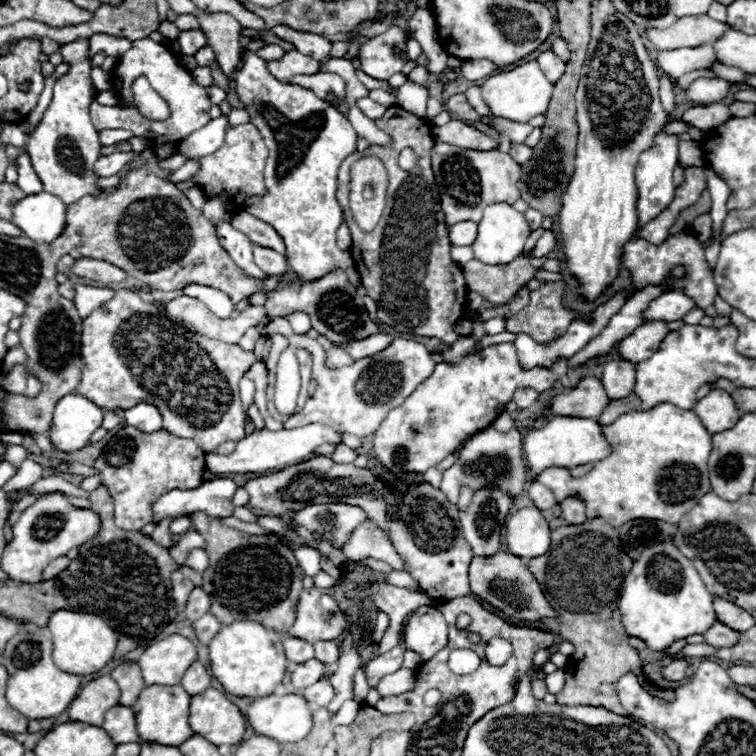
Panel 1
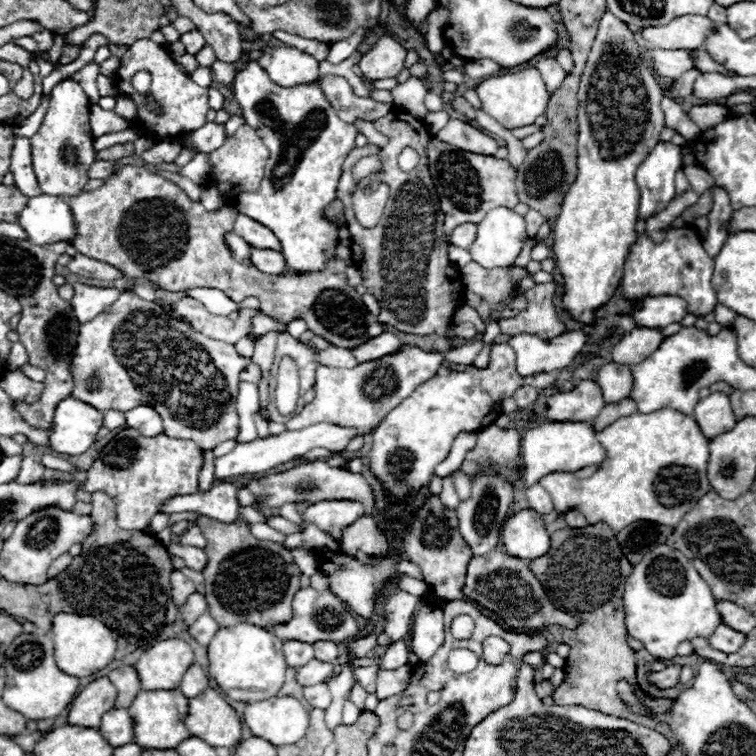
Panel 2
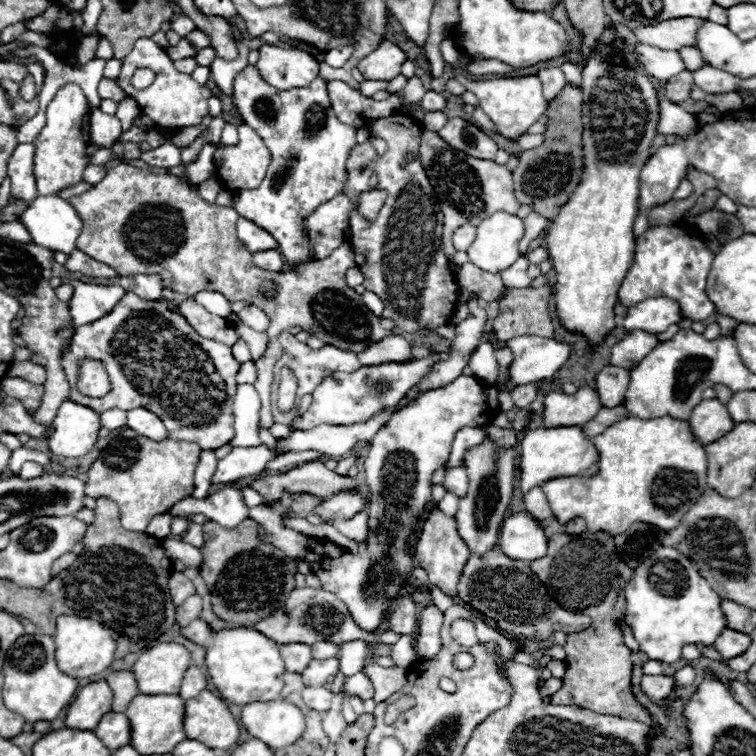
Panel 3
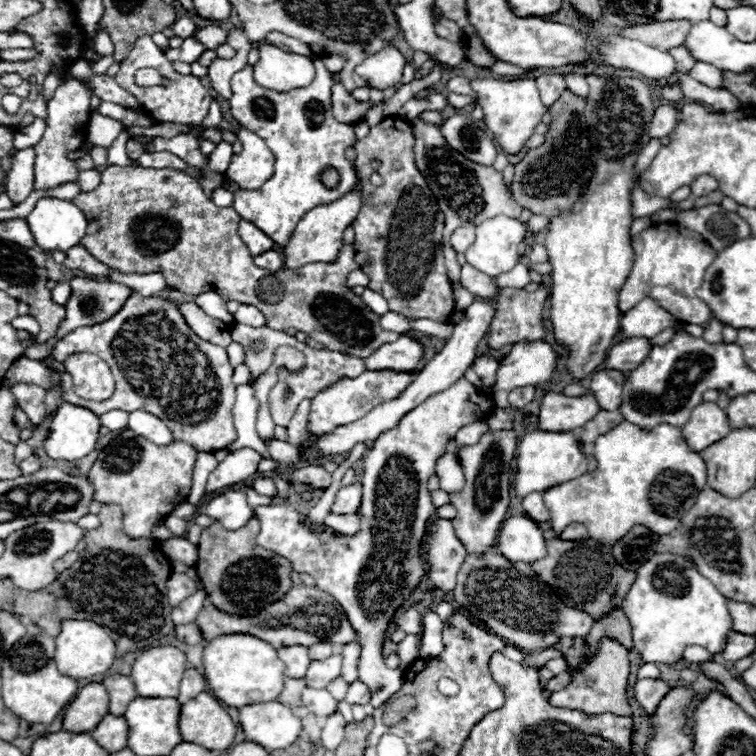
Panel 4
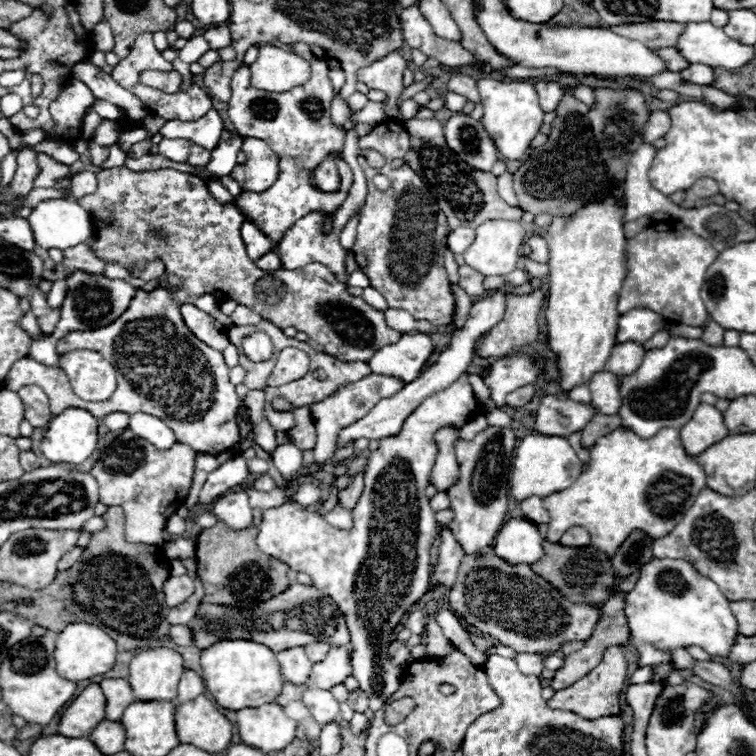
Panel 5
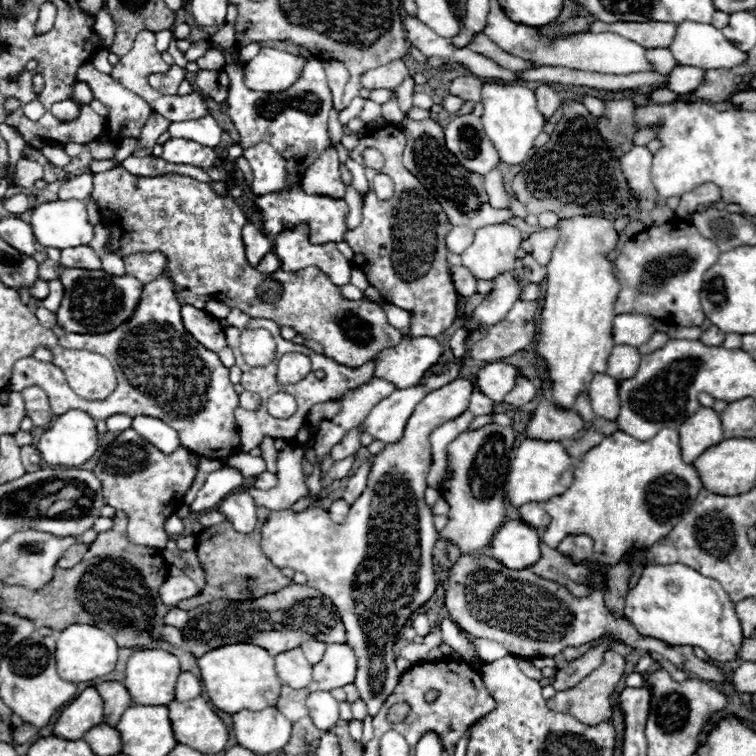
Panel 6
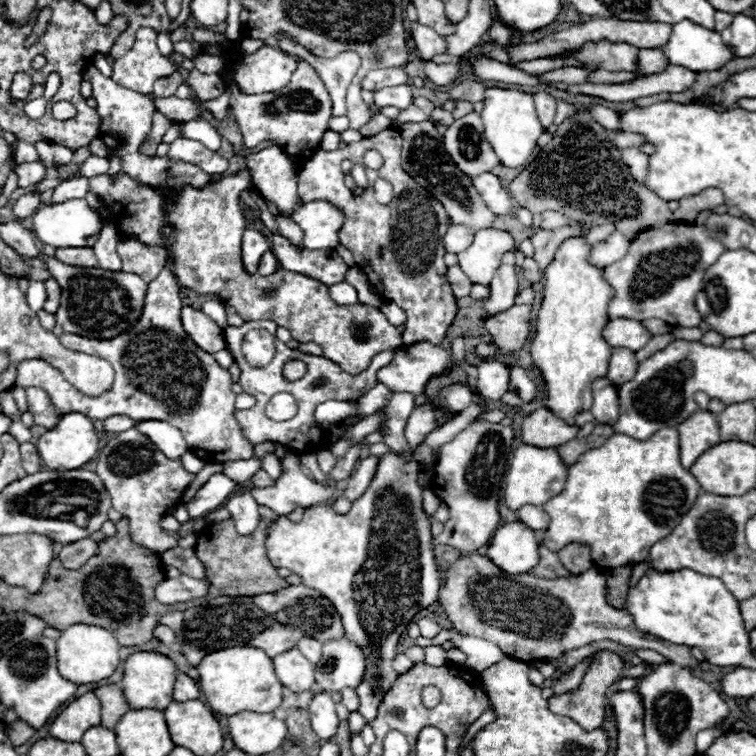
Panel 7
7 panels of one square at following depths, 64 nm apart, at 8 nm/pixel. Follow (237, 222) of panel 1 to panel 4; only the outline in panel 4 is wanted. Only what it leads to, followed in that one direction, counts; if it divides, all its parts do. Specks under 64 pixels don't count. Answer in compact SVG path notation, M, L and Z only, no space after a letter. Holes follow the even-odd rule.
M242 220L240 222L240 226L238 226L238 234L240 234L240 238L244 240L244 244L248 246L248 250L250 250L250 254L252 256L258 256L258 254L262 254L262 252L266 252L266 250L272 250L276 244L272 242L272 238L268 238L262 230L258 230L252 222L248 222L248 220Z

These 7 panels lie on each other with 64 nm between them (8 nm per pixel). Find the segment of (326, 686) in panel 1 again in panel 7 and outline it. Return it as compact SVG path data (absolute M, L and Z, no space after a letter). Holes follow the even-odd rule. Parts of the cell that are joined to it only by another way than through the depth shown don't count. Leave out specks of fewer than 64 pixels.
M318 692L312 696L310 706L310 724L312 730L318 734L320 740L334 740L338 730L338 716L336 716L336 702L330 698L328 692Z

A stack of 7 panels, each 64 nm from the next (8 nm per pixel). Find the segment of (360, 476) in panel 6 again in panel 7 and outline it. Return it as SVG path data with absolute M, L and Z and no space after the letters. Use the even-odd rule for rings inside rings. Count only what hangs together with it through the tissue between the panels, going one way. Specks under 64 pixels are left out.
M368 456L368 458L360 460L360 464L358 464L358 468L354 470L354 474L350 476L348 488L346 488L346 492L344 492L344 496L346 496L348 500L354 502L356 498L360 498L360 496L368 490L370 482L372 482L376 470L378 470L378 464L380 464L380 456Z

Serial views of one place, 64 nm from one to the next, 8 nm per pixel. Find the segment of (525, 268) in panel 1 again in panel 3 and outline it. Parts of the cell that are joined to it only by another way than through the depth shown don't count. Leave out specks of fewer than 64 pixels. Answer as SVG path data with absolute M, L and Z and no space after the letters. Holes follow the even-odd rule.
M470 262L460 268L456 282L460 284L460 288L466 288L474 296L484 298L488 302L498 300L506 290L504 284L502 284L500 274L490 274L490 272L478 270L478 266L474 266Z

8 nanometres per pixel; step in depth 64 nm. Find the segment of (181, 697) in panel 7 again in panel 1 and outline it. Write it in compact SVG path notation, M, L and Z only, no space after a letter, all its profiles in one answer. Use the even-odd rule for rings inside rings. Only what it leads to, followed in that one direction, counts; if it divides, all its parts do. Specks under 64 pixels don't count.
M194 662L190 666L190 670L186 670L186 674L182 676L182 688L190 696L196 696L196 694L204 692L206 688L210 688L210 674L208 674L208 670L200 662Z

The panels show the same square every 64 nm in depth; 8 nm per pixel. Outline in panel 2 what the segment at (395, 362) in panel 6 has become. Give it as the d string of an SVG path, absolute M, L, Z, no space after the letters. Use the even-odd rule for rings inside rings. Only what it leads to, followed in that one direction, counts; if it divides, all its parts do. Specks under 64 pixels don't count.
M384 332L378 338L372 338L370 342L354 348L352 354L354 354L354 358L358 362L370 362L370 360L376 360L376 358L382 358L382 356L398 352L400 346L402 346L402 342L400 342L398 336L394 336L390 332Z

